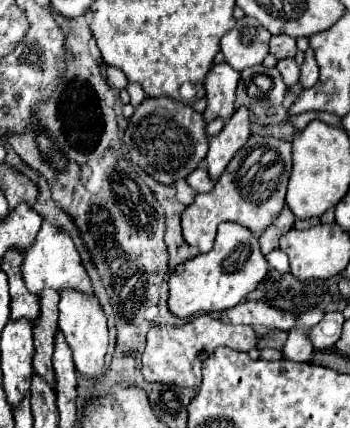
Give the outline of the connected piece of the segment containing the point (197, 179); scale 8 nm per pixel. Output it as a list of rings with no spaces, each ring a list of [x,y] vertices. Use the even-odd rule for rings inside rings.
[[[205,167],[195,169],[195,171],[187,177],[187,183],[189,183],[189,187],[191,187],[195,193],[207,193],[207,191],[213,189],[213,181],[209,179]]]

